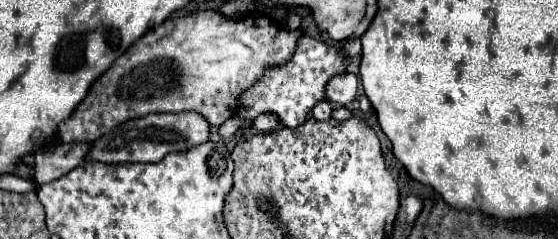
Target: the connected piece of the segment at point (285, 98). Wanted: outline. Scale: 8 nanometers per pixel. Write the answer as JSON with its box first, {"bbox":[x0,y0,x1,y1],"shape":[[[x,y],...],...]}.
{"bbox":[238,36,346,128],"shape":[[[304,36],[302,42],[298,42],[296,54],[284,66],[268,70],[268,74],[264,74],[264,78],[256,82],[252,90],[244,92],[244,98],[240,98],[238,116],[244,116],[246,120],[254,120],[262,112],[274,112],[278,114],[284,126],[296,128],[308,118],[308,112],[314,108],[314,104],[324,100],[326,82],[334,74],[342,74],[342,72],[346,72],[346,58],[336,46]]]}

